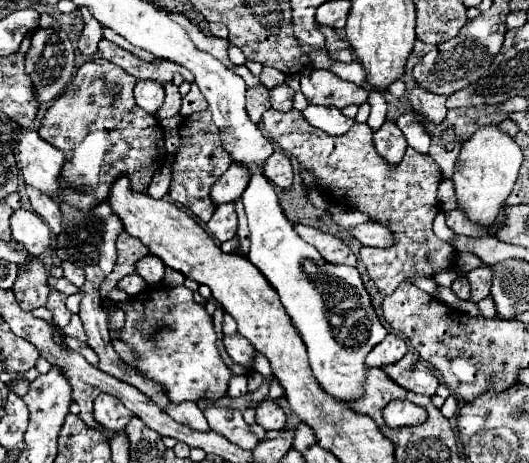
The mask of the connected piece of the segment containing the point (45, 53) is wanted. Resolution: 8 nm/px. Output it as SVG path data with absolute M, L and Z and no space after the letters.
M39 28L31 38L29 52L25 54L25 72L33 82L33 88L37 92L37 102L47 104L55 100L73 78L73 70L75 70L75 54L71 40L61 40L59 36L53 36L53 30Z

